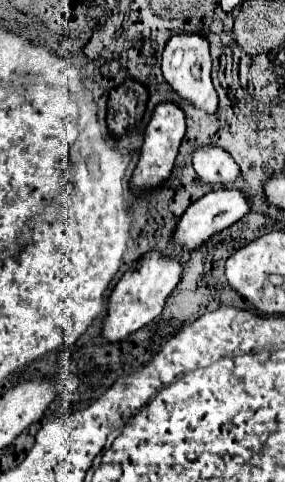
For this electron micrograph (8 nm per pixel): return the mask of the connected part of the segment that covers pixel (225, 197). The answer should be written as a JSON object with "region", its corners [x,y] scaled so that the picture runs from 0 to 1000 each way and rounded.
{"region":[[[747,394],[747,398],[719,402],[712,411],[698,411],[691,419],[677,419],[649,436],[635,456],[621,461],[621,473],[600,490],[600,502],[628,506],[656,523],[677,523],[691,515],[705,515],[740,490],[804,473],[832,456],[846,456],[867,440],[874,440],[874,423],[867,423],[867,411],[853,398],[839,398],[839,394]]]}

